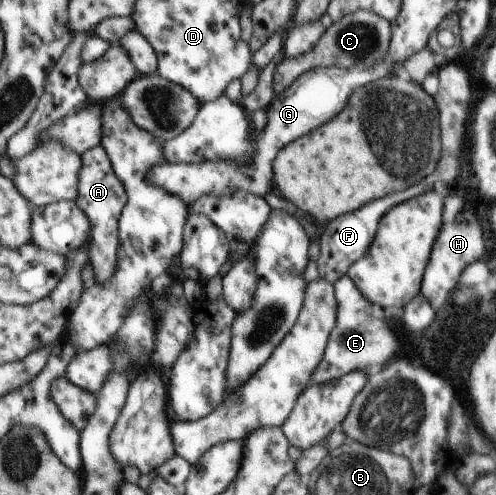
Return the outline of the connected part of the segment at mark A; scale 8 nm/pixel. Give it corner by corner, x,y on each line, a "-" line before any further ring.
99,143
93,148
87,149
82,154
82,168
79,171
78,198
75,202
87,215
92,229
90,234
88,260
94,268
93,283
100,283
111,278
118,263
118,248
120,243
119,219
123,207
126,206
128,196
123,181
120,182
110,156

